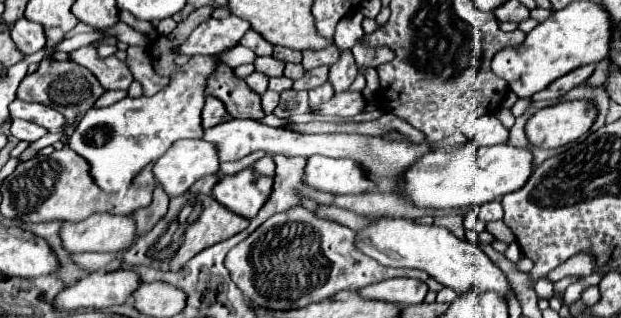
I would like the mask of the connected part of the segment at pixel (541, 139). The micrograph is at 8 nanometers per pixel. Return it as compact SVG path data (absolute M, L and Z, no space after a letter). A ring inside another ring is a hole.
M565 101L539 109L529 117L525 135L531 145L543 149L557 149L589 131L597 109L589 101Z

